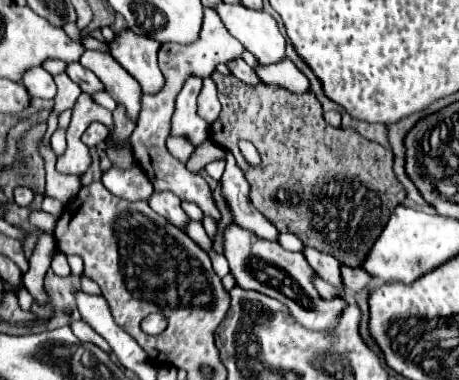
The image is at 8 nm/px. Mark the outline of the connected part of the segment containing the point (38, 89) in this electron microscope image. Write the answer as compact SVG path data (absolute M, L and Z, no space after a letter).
M41 66L29 68L21 76L21 84L27 88L27 92L33 98L55 98L55 82L49 72L45 72Z

